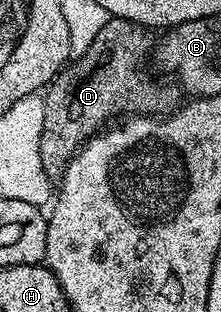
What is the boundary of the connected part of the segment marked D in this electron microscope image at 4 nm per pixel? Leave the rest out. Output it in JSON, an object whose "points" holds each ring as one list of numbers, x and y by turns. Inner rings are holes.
{"points":[[109,17,108,23,94,36,94,44,82,57,64,67,43,91,44,113,42,119,42,168,46,168,46,176,59,180,64,176,64,170,77,150,92,137,99,134,102,127,109,121,111,114,124,114,123,116,160,116,173,108,179,107,182,102,182,90,175,81,151,82,144,69,154,54,153,31,149,27,131,22,125,18]]}

